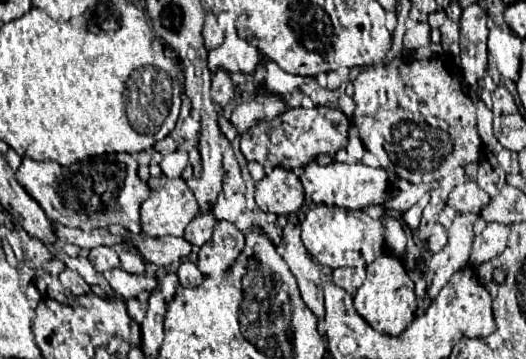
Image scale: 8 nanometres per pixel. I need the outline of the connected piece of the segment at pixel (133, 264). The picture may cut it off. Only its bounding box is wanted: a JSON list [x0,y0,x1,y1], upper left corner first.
[119,251,143,273]

